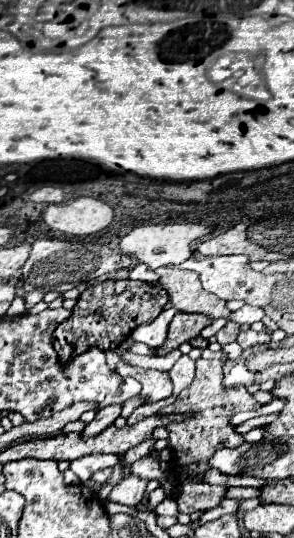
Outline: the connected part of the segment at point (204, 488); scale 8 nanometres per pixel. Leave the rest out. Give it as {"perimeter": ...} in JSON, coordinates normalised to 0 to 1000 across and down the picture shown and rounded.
{"perimeter":[[[609,888],[602,907],[616,907],[622,914],[616,926],[602,929],[609,952],[629,952],[629,955],[718,948],[765,926],[765,903],[718,903],[718,900]]]}

